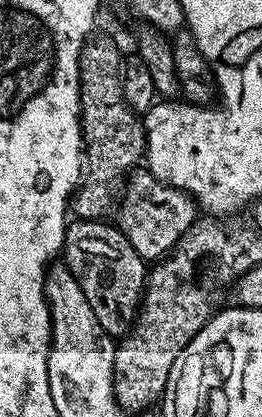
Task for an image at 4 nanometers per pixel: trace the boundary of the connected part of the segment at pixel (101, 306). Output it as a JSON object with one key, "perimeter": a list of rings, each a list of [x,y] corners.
{"perimeter":[[[73,219],[64,232],[62,260],[74,274],[78,286],[82,286],[82,294],[86,294],[86,302],[90,302],[94,310],[94,318],[102,322],[102,330],[114,338],[127,336],[140,311],[146,283],[146,261],[123,233],[108,222]]]}

